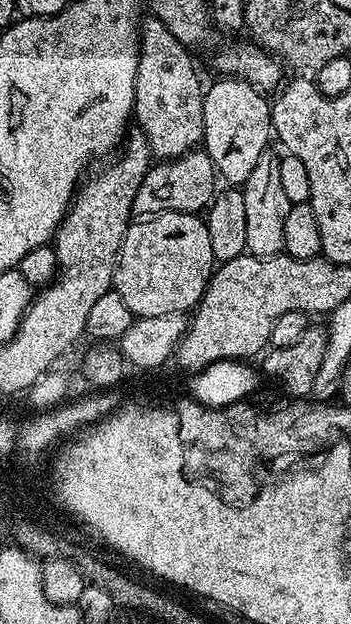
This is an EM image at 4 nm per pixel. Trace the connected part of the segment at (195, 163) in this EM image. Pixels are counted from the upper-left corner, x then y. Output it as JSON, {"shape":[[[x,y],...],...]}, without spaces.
{"shape":[[[195,148],[179,158],[159,161],[151,165],[144,180],[140,180],[140,188],[136,188],[136,200],[132,200],[134,214],[138,216],[153,216],[168,212],[198,214],[205,211],[214,201],[216,193],[214,182],[218,181],[218,171],[214,169],[205,149]]]}

